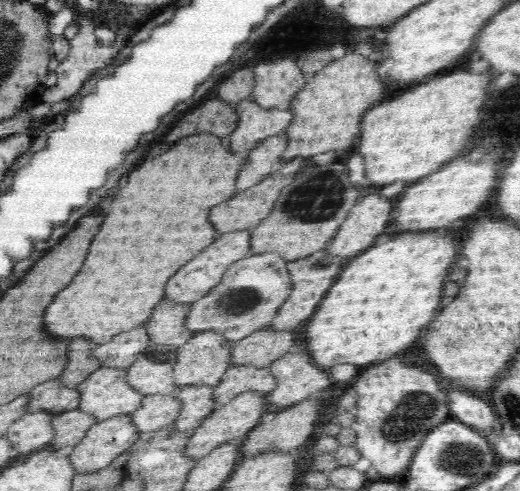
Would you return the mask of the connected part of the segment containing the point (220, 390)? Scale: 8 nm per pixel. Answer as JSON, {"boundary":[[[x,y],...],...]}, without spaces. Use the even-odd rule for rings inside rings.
{"boundary":[[[250,365],[231,366],[214,387],[212,392],[216,406],[228,404],[238,394],[258,392],[268,394],[276,388],[276,379],[270,375],[270,368],[254,368]]]}

